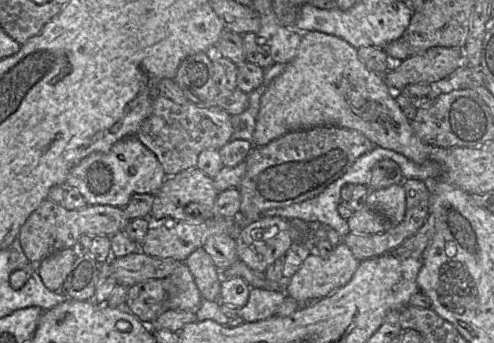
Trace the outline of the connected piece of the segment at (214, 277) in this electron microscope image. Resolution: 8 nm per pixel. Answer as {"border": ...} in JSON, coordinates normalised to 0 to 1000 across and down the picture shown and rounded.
{"border":[[[411,726],[393,729],[372,761],[387,790],[411,875],[443,875],[449,805],[425,743]]]}

